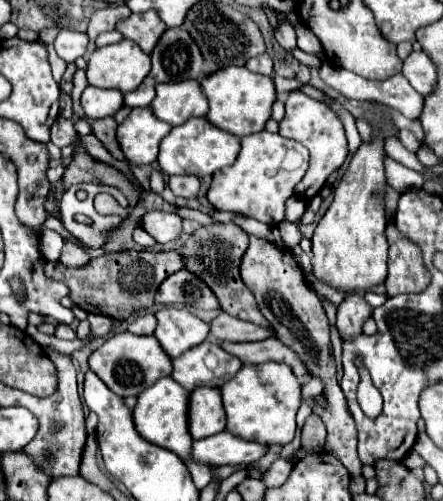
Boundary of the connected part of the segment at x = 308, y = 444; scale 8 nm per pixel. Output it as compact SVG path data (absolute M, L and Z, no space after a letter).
M310 415L302 427L302 447L308 451L320 451L326 441L326 427L318 415Z

